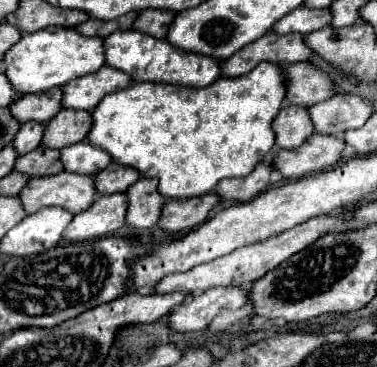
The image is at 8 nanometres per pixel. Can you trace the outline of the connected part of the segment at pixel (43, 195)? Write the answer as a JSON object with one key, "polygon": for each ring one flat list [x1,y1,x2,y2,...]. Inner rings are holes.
{"polygon":[[59,172,53,176,31,178,25,190,19,194,27,214,33,214,45,206,59,206,73,214,87,210,97,198,95,176]]}

